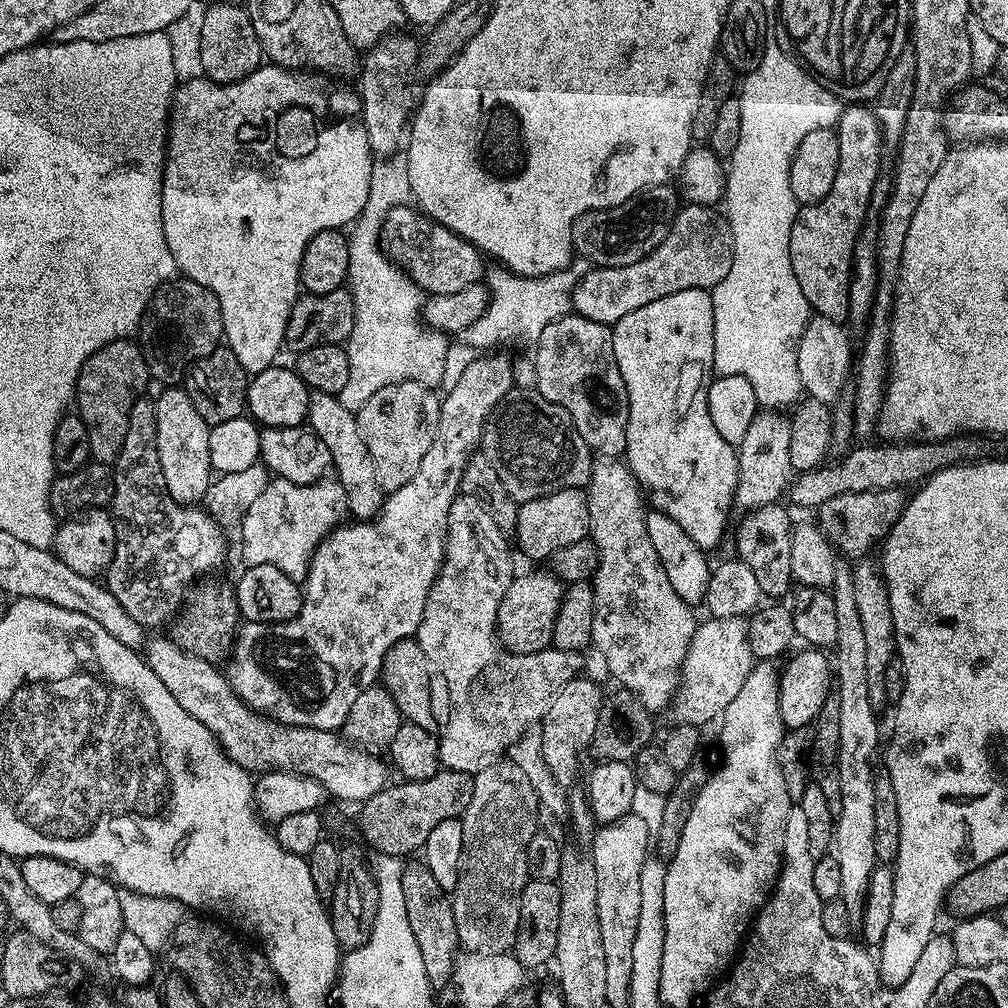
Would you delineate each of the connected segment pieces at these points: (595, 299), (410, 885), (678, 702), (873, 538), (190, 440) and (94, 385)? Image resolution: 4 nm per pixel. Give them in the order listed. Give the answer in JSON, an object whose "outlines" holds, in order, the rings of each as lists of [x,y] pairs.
{"outlines":[[[[685,203],[654,250],[637,260],[629,259],[628,264],[585,271],[572,290],[575,315],[614,326],[630,314],[630,310],[658,302],[658,298],[666,298],[666,294],[678,294],[678,290],[715,288],[726,274],[730,274],[732,261],[732,231],[727,219],[716,211],[715,207],[706,204]]],[[[423,862],[409,863],[402,874],[402,898],[406,898],[406,918],[410,930],[414,930],[414,942],[422,954],[426,965],[426,978],[433,989],[440,990],[453,983],[452,972],[456,968],[456,957],[460,948],[458,930],[454,926],[454,910],[449,893],[438,886],[434,874]]],[[[704,618],[697,623],[694,638],[686,650],[684,664],[680,667],[680,683],[676,689],[673,712],[680,722],[695,722],[705,726],[711,720],[719,721],[726,706],[734,702],[746,678],[754,667],[754,657],[748,641],[748,621],[738,618]]],[[[903,487],[877,488],[870,492],[847,492],[830,498],[818,510],[818,527],[828,538],[833,549],[841,557],[856,556],[864,558],[868,550],[888,535],[889,530],[898,522],[906,503],[906,492]]],[[[168,386],[160,397],[155,397],[156,429],[158,430],[158,462],[162,462],[162,478],[166,482],[166,490],[176,504],[196,506],[203,501],[206,490],[212,485],[214,473],[210,462],[210,425],[194,410],[194,402],[190,402],[190,394],[182,386]]],[[[135,339],[115,340],[99,348],[84,363],[76,383],[75,411],[86,422],[90,438],[91,459],[97,464],[115,465],[118,454],[126,442],[126,422],[137,398],[145,395],[144,387],[150,383],[143,350]]]]}

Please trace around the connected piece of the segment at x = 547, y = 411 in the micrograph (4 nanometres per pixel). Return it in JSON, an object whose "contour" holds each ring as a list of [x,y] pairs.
{"contour":[[[512,390],[504,397],[485,422],[479,447],[517,502],[567,488],[587,489],[592,476],[594,453],[578,434],[570,414],[535,390]]]}

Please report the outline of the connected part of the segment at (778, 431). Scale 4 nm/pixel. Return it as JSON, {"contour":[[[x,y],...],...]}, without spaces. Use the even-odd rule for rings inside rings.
{"contour":[[[760,410],[738,445],[738,482],[735,507],[740,510],[761,508],[777,503],[787,493],[794,473],[790,466],[790,419],[780,410]]]}

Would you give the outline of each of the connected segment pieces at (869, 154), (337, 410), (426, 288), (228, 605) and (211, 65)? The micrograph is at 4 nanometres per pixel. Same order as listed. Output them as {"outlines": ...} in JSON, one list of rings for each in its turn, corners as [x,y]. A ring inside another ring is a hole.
{"outlines":[[[[860,102],[853,103],[841,111],[834,131],[838,142],[838,170],[834,174],[834,186],[830,186],[830,194],[826,194],[826,198],[822,198],[817,204],[803,205],[797,211],[796,221],[790,230],[790,262],[794,266],[794,278],[798,278],[802,294],[806,294],[809,309],[815,315],[844,322],[848,320],[848,287],[852,277],[852,255],[856,249],[856,240],[866,224],[864,215],[867,214],[868,208],[873,207],[872,191],[876,181],[882,176],[880,159],[884,156],[886,145],[875,111]]],[[[312,392],[308,398],[307,427],[316,432],[318,438],[326,444],[332,459],[335,479],[346,494],[349,513],[357,521],[371,521],[376,518],[384,505],[386,493],[380,487],[380,477],[376,470],[376,463],[370,458],[366,450],[366,442],[362,442],[362,434],[358,430],[356,413],[342,406],[338,396],[331,396],[325,392]]],[[[405,206],[390,210],[380,228],[380,238],[388,259],[411,276],[421,292],[429,297],[466,290],[466,286],[481,283],[485,275],[486,260],[477,249],[467,240],[453,234],[449,228],[428,219],[415,207]]],[[[210,581],[199,583],[189,591],[181,612],[171,621],[168,634],[184,652],[217,663],[225,659],[231,651],[234,635],[240,626],[240,611],[235,589],[231,585],[208,582]]],[[[212,4],[200,20],[200,64],[204,67],[203,75],[215,84],[233,84],[244,80],[254,69],[261,67],[262,53],[260,43],[254,34],[252,20],[248,17],[247,7],[236,4]]]]}

